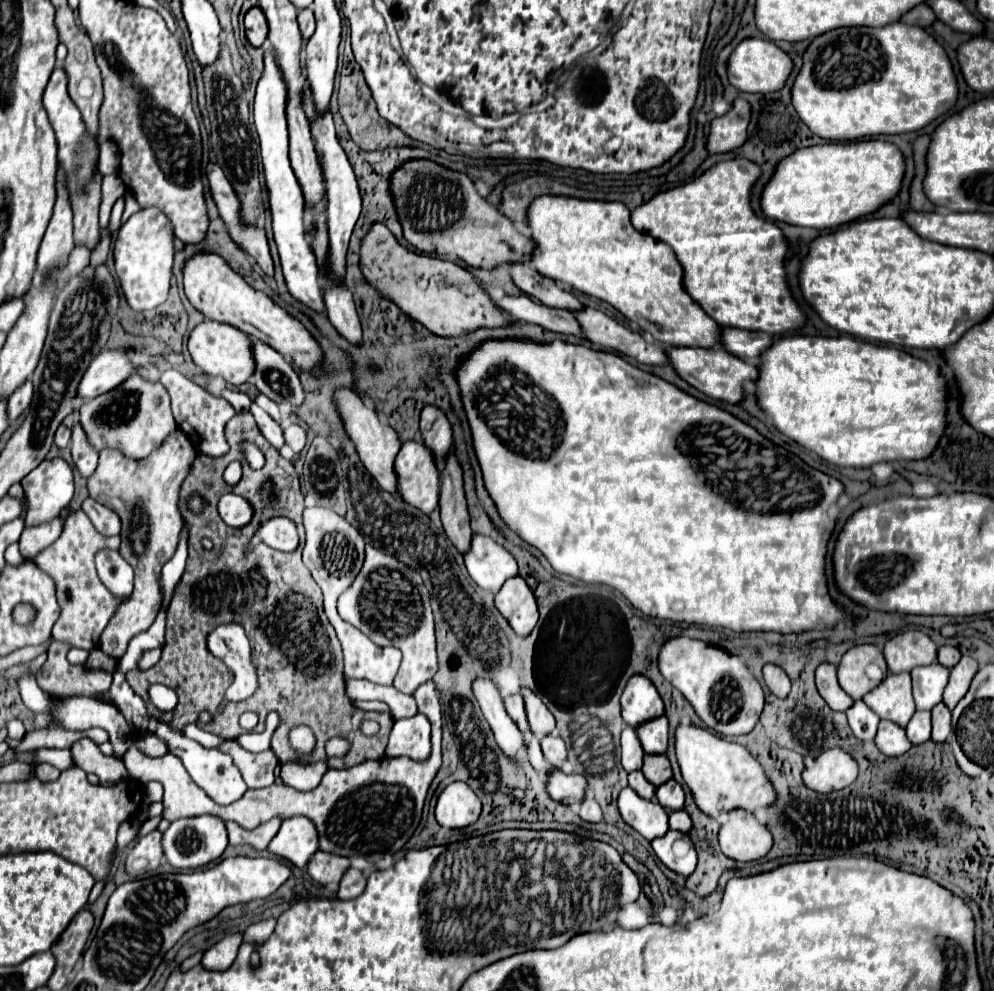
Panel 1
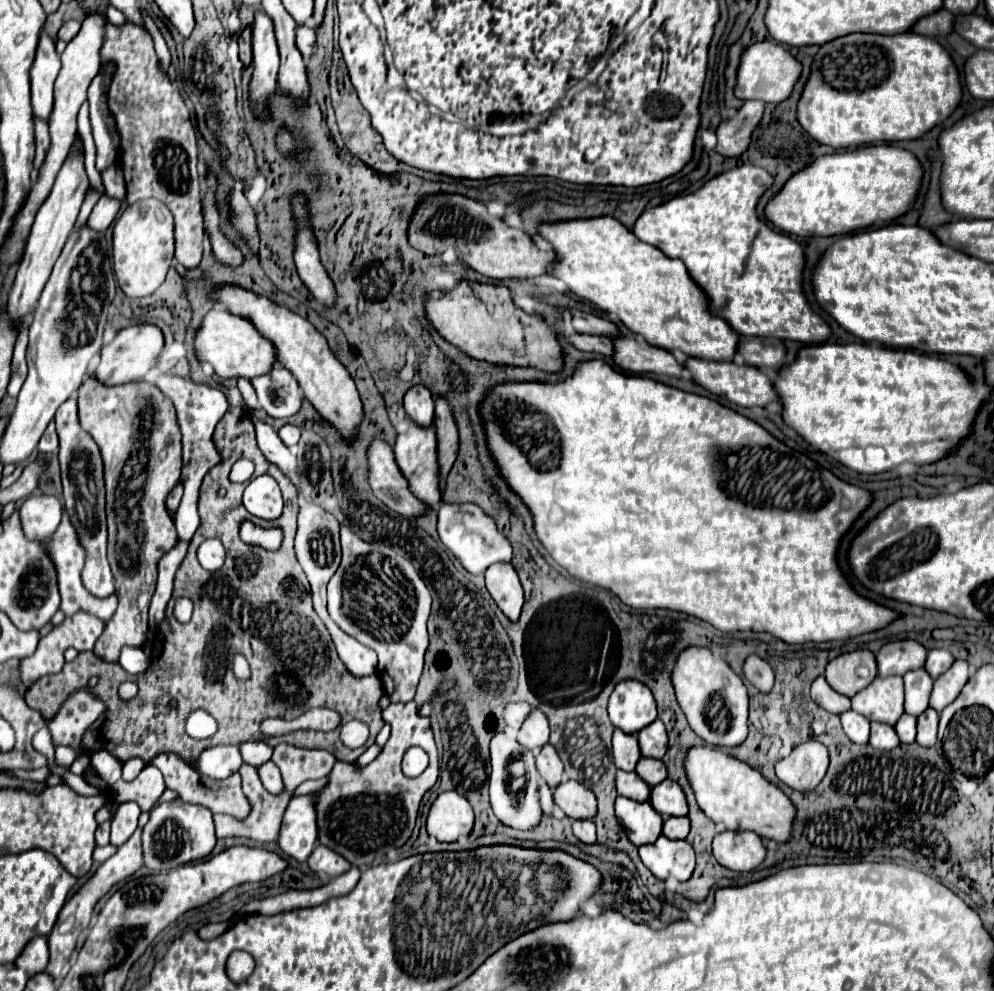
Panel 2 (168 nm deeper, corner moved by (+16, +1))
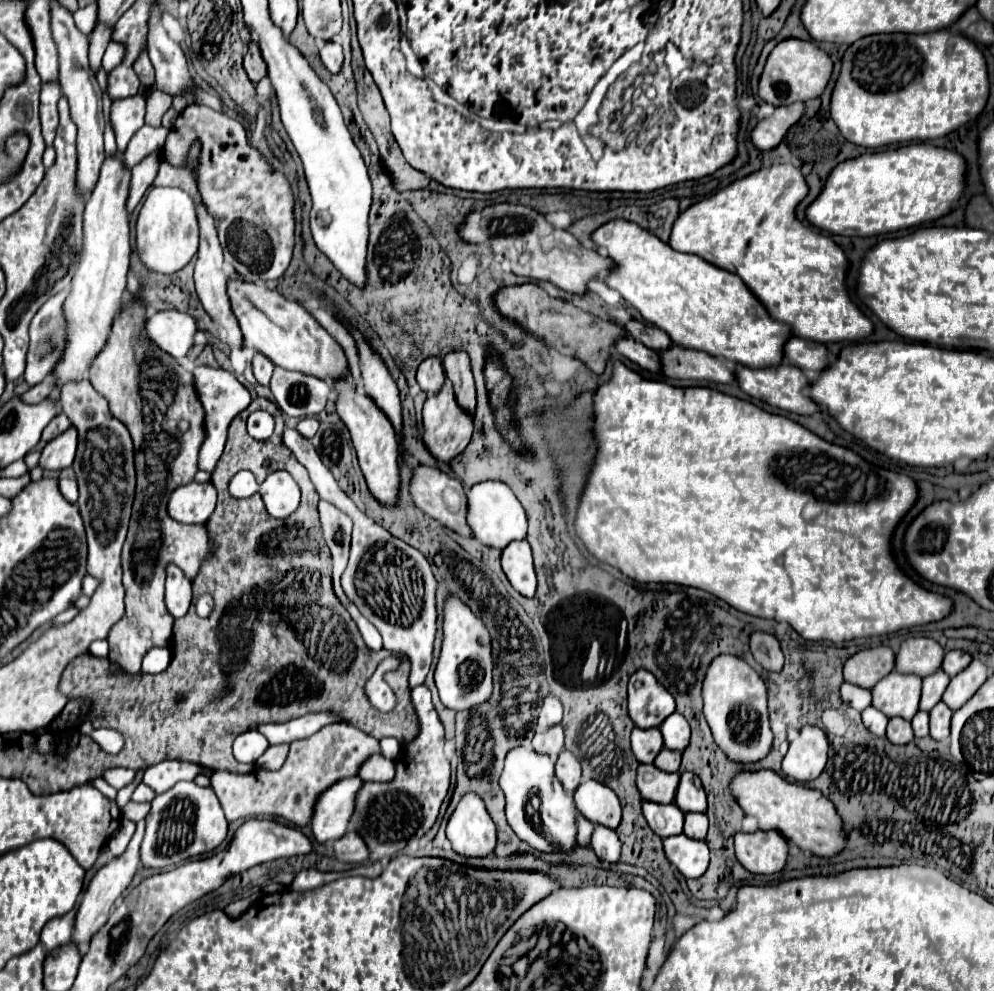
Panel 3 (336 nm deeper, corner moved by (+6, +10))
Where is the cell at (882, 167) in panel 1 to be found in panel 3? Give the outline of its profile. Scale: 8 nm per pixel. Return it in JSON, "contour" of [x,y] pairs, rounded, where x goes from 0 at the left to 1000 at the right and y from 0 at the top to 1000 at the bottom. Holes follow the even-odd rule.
{"contour":[[[934,144],[909,146],[909,148],[881,152],[881,154],[867,154],[865,158],[843,164],[833,175],[825,197],[811,209],[809,217],[819,229],[839,237],[851,237],[851,239],[859,239],[859,237],[873,239],[873,237],[885,237],[885,235],[920,229],[930,223],[944,221],[958,211],[958,205],[964,203],[968,195],[970,173],[972,173],[972,166],[968,156],[948,148],[934,146]]]}

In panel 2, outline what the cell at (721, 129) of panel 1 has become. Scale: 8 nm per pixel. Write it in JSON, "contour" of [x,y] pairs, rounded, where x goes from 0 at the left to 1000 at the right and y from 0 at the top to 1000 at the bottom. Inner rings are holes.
{"contour":[[[753,101],[748,107],[742,111],[742,115],[730,123],[724,125],[720,137],[722,145],[720,151],[726,157],[744,157],[753,151],[757,143],[757,135],[767,123],[769,117],[769,103],[763,101]]]}

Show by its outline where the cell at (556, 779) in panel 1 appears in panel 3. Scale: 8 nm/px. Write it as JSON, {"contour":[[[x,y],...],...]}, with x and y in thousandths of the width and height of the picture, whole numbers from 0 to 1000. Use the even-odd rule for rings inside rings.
{"contour":[[[598,786],[581,792],[581,796],[577,798],[577,810],[579,810],[579,816],[592,828],[610,832],[614,837],[620,837],[626,824],[620,800],[612,792]]]}

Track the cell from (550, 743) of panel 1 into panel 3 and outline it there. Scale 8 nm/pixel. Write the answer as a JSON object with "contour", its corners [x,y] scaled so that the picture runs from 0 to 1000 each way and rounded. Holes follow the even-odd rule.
{"contour":[[[565,758],[559,768],[559,784],[565,790],[565,794],[571,798],[571,802],[577,800],[577,796],[584,792],[584,768],[573,760]]]}

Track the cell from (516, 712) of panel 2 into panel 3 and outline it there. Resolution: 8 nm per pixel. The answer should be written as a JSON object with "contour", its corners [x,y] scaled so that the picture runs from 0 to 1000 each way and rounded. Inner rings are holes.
{"contour":[[[549,701],[545,707],[545,713],[543,713],[539,732],[545,736],[545,734],[559,732],[563,728],[565,728],[565,709],[557,701]]]}

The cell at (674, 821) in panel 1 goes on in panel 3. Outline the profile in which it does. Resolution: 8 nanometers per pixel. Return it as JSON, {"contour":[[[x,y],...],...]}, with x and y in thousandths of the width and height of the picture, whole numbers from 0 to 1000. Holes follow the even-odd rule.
{"contour":[[[690,820],[688,822],[688,843],[696,847],[708,847],[712,837],[712,826],[708,820]]]}

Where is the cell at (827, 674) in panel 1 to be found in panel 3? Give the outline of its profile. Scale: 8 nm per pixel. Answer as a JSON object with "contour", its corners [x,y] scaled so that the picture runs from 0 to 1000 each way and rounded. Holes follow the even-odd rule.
{"contour":[[[847,689],[845,691],[845,703],[851,711],[859,713],[861,717],[867,717],[875,711],[877,703],[875,703],[875,695],[869,695],[869,693],[863,693],[863,691],[857,691],[857,689]]]}

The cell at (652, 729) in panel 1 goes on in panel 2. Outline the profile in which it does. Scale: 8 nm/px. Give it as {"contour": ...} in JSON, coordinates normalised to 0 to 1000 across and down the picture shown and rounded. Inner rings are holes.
{"contour":[[[658,727],[654,733],[642,739],[642,749],[646,763],[666,765],[672,757],[672,739],[666,727]]]}

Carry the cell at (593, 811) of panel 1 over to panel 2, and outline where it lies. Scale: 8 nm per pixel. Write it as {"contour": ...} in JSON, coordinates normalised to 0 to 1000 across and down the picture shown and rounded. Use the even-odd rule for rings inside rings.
{"contour":[[[579,827],[575,831],[577,844],[588,852],[600,852],[600,834],[596,827]]]}

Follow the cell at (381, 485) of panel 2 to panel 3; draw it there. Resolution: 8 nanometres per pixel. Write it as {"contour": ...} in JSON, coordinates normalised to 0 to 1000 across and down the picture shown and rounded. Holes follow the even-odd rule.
{"contour":[[[421,469],[419,473],[414,473],[414,483],[410,491],[421,514],[425,514],[435,524],[443,526],[447,532],[457,534],[459,538],[467,542],[473,542],[473,534],[469,534],[469,522],[467,522],[469,520],[469,495],[461,483],[453,481],[451,477],[445,477],[439,471]]]}

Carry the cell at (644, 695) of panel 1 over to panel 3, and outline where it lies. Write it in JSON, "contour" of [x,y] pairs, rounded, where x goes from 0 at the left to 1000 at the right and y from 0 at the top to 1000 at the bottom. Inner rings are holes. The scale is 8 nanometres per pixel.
{"contour":[[[644,675],[632,687],[632,719],[644,736],[662,734],[674,719],[678,719],[678,703],[654,677]]]}

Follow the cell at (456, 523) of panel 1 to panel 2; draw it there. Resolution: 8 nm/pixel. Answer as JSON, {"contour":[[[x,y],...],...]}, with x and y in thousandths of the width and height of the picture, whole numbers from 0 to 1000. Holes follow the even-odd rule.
{"contour":[[[439,402],[439,438],[441,438],[441,462],[443,462],[443,494],[461,458],[461,430],[455,410],[447,402]]]}

